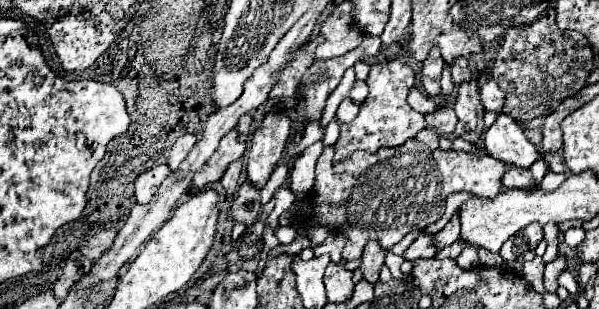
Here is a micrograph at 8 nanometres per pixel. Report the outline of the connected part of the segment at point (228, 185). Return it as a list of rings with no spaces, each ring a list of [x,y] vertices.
[[[234,161],[234,163],[230,163],[230,167],[226,169],[226,173],[224,173],[224,177],[222,177],[220,183],[222,183],[222,187],[226,189],[228,195],[232,195],[232,193],[236,191],[240,171],[242,171],[242,161]]]

